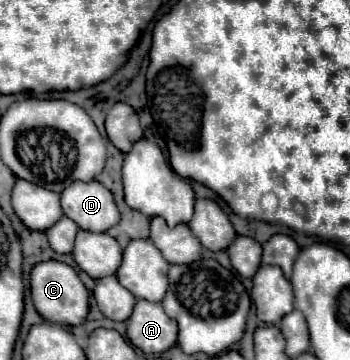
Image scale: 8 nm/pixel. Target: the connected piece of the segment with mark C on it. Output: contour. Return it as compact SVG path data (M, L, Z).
M42 261L34 265L30 273L30 291L36 311L50 323L62 323L62 325L80 325L88 315L88 291L76 271L60 261Z

